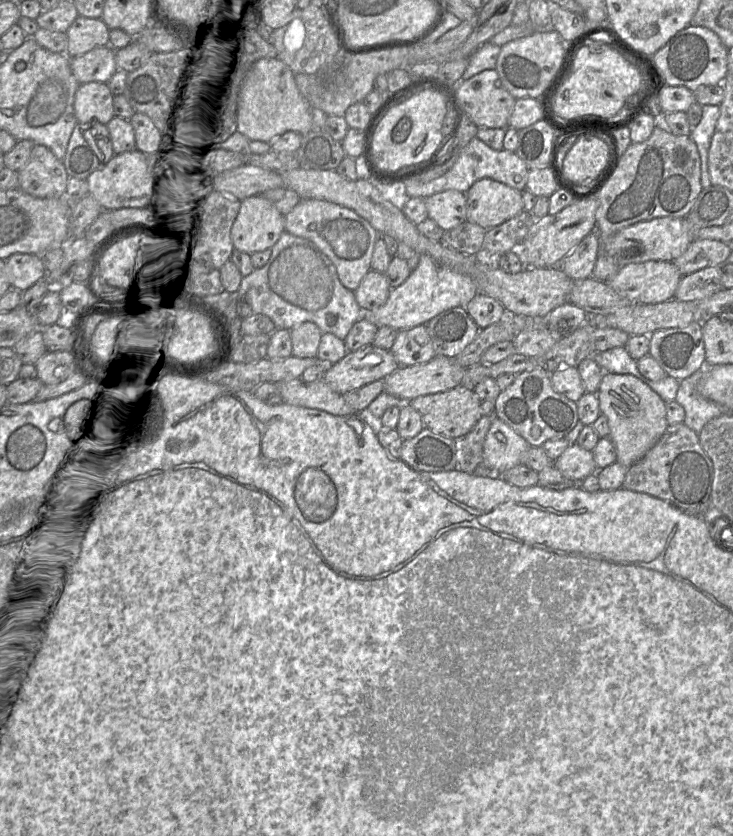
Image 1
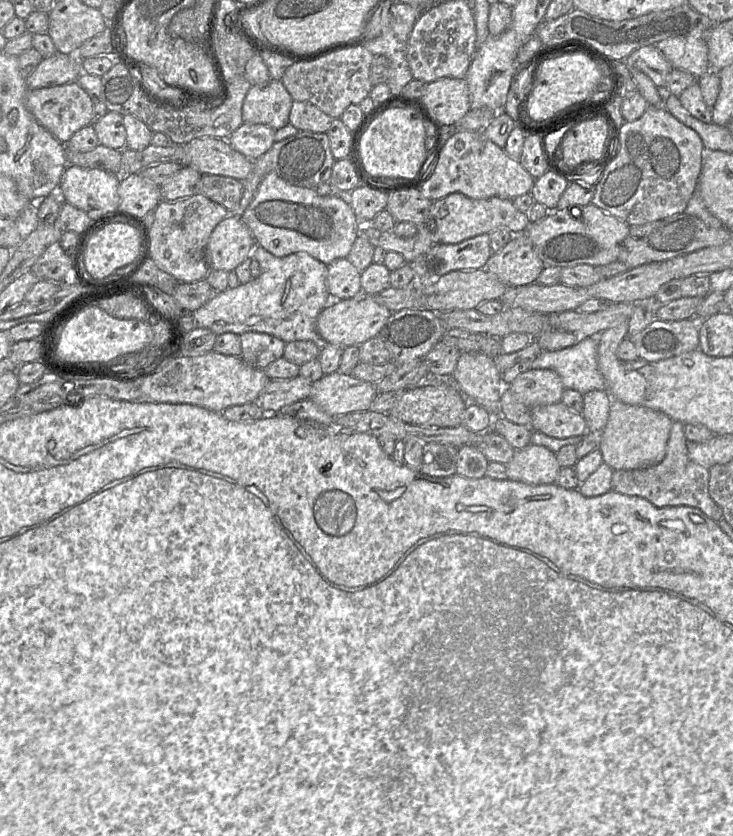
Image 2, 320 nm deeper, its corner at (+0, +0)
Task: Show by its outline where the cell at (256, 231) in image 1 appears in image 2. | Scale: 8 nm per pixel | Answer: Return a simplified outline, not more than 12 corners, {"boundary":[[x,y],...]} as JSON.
{"boundary":[[228,214],[206,245],[211,270],[230,272],[256,241],[241,217]]}

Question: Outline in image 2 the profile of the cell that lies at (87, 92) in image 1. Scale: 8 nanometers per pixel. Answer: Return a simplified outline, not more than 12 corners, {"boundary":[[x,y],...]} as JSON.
{"boundary":[[76,81],[28,89],[25,105],[63,144],[93,123]]}

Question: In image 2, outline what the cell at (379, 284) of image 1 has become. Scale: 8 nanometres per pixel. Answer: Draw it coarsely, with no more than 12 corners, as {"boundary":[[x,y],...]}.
{"boundary":[[348,258],[327,266],[332,300],[362,293],[361,272]]}

